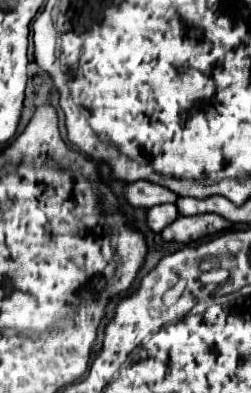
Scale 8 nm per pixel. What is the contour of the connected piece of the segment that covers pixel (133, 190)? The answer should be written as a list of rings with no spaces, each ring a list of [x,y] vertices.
[[[141,179],[137,183],[129,183],[125,197],[133,207],[155,207],[161,203],[175,203],[179,199],[179,195],[169,191],[167,187],[149,183],[145,179]]]

